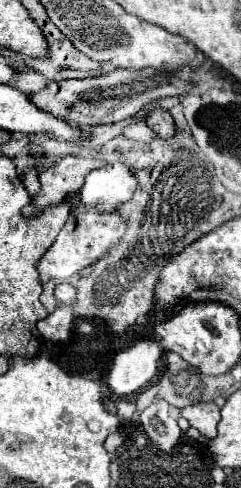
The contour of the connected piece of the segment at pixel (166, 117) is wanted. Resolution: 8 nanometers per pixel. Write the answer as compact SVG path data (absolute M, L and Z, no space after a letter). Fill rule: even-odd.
M159 106L159 108L153 108L147 112L147 126L151 126L159 136L163 138L171 138L173 132L175 132L175 122L173 122L173 116L169 114L167 108Z

